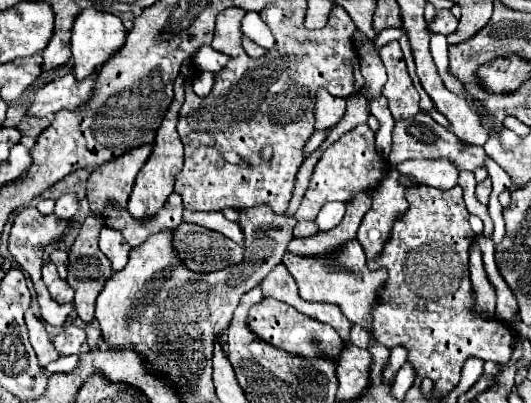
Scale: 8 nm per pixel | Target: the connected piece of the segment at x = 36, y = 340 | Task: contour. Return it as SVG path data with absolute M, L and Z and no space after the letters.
M31 309L27 311L25 315L25 321L27 321L27 329L29 329L29 339L31 339L31 345L37 353L37 359L39 359L39 365L45 367L47 363L59 359L61 355L55 351L53 347L53 341L49 339L47 331L45 331L45 325L41 319L37 319L37 315L31 313Z

